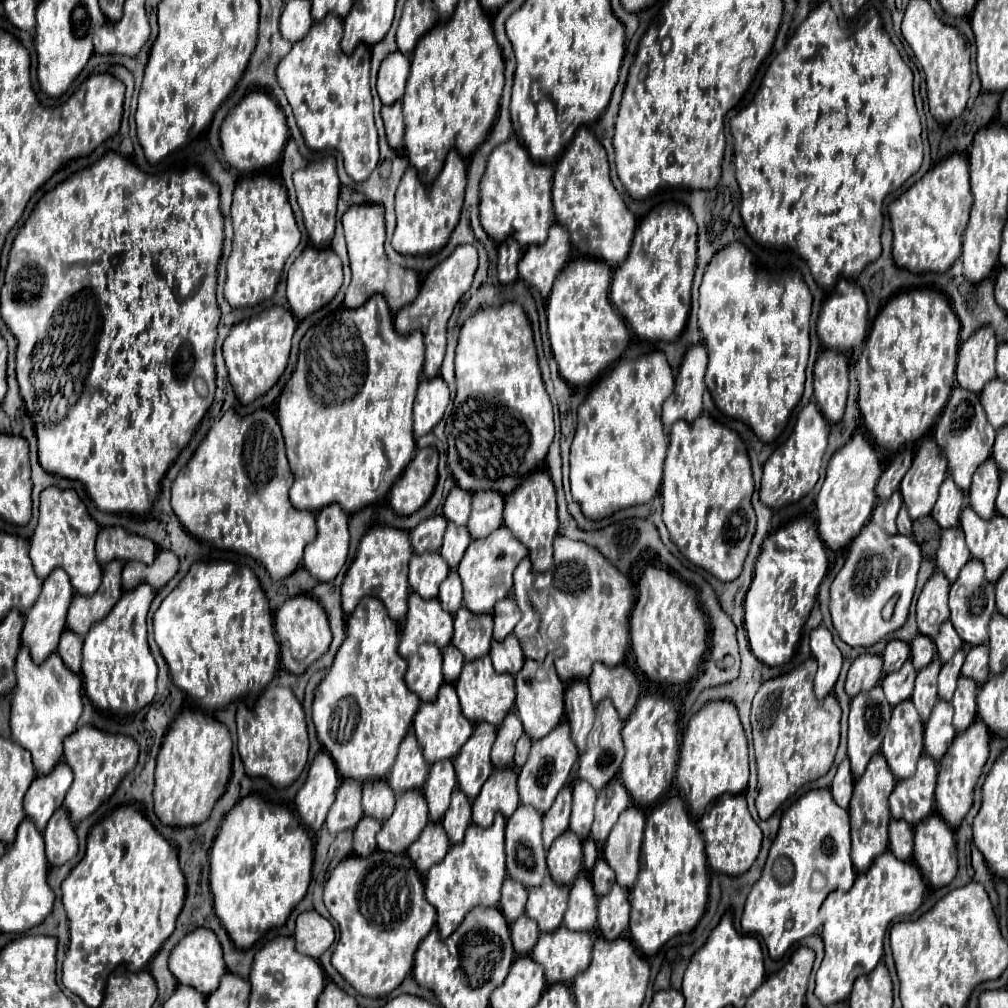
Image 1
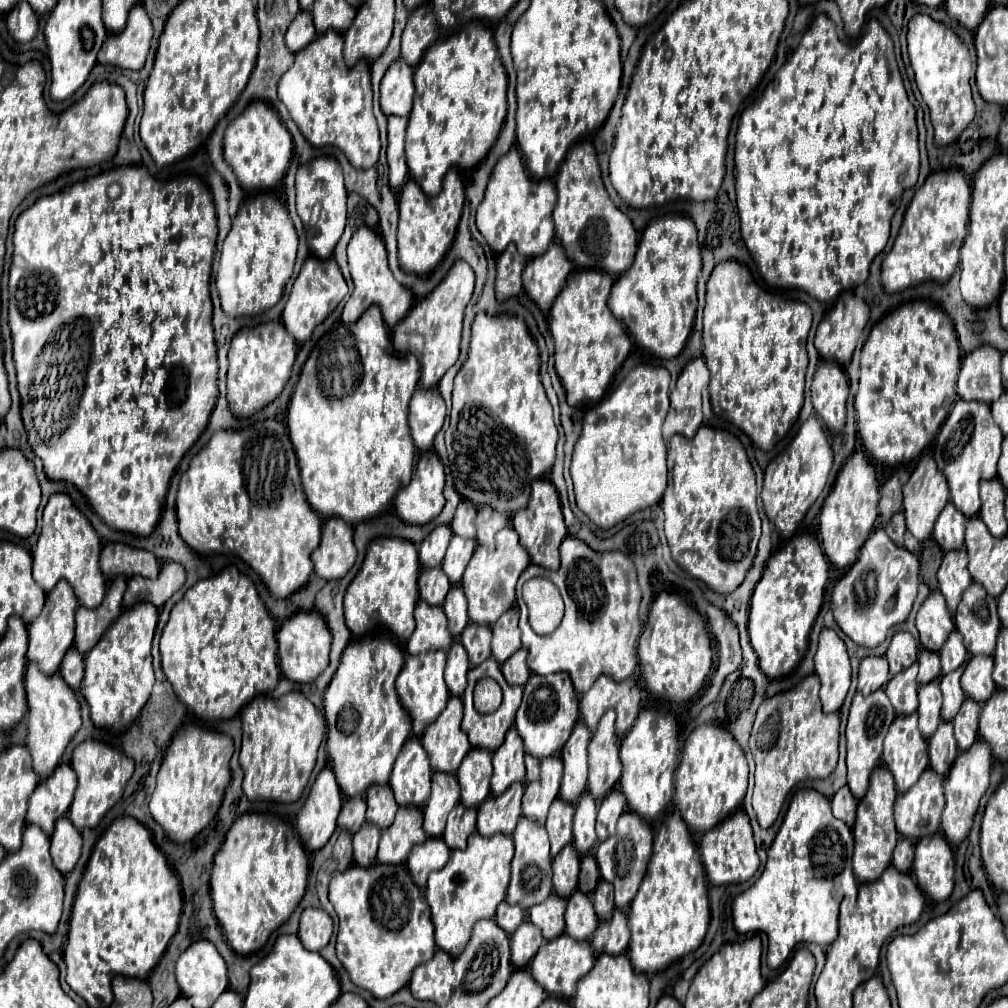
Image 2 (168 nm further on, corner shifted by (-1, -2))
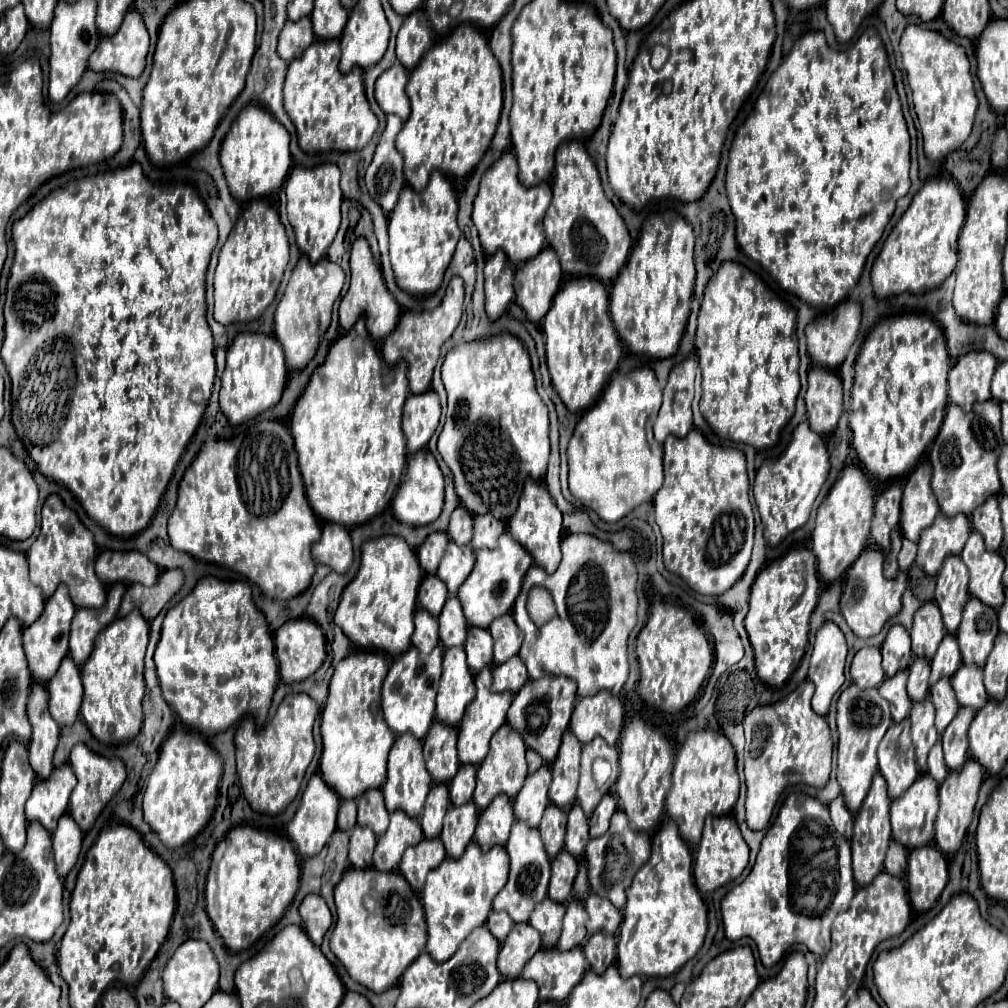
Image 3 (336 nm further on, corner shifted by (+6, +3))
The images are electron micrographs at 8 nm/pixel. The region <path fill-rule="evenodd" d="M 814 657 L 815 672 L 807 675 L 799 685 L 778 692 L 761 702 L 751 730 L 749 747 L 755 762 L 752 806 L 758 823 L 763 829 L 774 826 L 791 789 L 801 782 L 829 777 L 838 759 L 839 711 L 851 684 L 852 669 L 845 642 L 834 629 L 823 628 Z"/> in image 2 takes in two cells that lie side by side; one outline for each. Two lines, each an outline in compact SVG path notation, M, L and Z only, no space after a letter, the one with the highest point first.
M823 628L814 657L820 679L820 703L824 713L839 712L851 684L852 669L845 642L834 629Z
M816 673L807 675L799 685L778 692L761 702L751 730L749 747L755 762L754 789L752 806L758 823L763 829L774 826L775 820L784 805L791 789L801 782L821 780L829 777L838 759L839 712L824 713L820 703L820 679Z

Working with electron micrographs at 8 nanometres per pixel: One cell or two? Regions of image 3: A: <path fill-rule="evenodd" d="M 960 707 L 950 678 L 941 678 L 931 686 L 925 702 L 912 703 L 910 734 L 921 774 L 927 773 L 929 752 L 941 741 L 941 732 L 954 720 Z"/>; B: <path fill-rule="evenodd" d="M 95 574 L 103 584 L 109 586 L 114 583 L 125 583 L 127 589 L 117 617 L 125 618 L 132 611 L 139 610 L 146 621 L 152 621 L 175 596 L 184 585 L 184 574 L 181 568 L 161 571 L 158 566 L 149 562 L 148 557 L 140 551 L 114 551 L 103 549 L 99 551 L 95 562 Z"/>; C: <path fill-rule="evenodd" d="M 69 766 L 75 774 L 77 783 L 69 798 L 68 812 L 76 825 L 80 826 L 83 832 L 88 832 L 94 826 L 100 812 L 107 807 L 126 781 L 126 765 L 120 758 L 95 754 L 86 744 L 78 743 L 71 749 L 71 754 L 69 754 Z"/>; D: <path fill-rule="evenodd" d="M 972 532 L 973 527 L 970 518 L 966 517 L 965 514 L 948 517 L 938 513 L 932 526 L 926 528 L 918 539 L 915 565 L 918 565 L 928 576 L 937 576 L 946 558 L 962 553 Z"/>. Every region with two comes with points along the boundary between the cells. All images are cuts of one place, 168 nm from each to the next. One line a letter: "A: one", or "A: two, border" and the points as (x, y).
A: two, border (929, 696), (934, 707), (935, 728), (940, 733)
B: two, border (161, 571), (157, 580), (152, 585), (148, 586), (139, 582), (127, 585)
C: one
D: one

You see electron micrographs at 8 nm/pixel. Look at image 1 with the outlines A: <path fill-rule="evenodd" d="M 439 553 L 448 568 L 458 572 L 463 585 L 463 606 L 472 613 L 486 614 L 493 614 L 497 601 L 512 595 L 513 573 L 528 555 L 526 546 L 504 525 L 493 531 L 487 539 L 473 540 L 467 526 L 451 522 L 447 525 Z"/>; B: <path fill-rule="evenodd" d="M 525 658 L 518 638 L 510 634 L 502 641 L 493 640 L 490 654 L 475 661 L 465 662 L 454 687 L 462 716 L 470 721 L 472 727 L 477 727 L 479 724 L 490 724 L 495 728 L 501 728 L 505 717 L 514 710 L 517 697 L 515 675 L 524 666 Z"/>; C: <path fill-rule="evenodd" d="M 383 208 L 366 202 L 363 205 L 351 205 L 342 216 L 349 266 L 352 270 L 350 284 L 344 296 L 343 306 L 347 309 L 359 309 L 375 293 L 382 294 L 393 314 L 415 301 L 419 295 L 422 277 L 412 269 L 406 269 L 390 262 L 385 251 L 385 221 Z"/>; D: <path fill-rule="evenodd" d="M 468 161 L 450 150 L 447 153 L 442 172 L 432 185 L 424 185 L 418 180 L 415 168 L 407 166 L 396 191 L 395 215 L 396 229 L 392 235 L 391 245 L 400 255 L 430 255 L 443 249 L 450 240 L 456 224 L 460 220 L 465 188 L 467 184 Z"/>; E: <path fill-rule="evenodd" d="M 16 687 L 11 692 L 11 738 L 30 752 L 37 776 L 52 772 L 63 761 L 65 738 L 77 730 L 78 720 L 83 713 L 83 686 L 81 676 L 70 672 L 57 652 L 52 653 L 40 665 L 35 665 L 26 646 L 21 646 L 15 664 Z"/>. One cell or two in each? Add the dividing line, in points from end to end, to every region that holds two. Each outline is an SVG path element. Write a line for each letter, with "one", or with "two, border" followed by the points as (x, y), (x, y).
A: two, border (472, 539), (457, 564), (457, 569)
B: two, border (489, 654), (492, 666), (495, 669), (514, 676)
C: one
D: one
E: one

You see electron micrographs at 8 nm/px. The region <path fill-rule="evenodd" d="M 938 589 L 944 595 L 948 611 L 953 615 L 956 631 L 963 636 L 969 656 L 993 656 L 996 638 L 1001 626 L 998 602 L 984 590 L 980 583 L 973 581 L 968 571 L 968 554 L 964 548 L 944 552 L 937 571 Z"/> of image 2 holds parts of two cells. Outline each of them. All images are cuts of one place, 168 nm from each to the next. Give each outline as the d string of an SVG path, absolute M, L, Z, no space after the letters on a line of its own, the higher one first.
M961 548L944 552L936 577L948 611L954 615L962 594L973 582L968 571L967 550Z
M971 582L953 615L956 631L963 636L969 656L993 656L1001 626L998 602L978 582Z

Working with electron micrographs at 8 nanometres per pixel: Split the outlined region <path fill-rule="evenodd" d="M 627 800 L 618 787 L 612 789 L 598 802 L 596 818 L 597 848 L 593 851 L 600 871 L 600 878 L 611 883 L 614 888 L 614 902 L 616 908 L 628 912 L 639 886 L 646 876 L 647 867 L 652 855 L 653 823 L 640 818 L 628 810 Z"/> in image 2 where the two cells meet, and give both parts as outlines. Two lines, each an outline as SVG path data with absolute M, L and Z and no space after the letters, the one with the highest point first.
M618 787L609 791L602 801L598 802L596 835L599 843L615 834L619 817L626 812L627 808L627 800Z
M627 809L619 817L615 834L606 841L598 843L597 848L593 851L600 871L600 878L612 884L615 906L626 913L639 890L643 877L646 876L652 855L653 834L653 823L640 818L639 814Z

